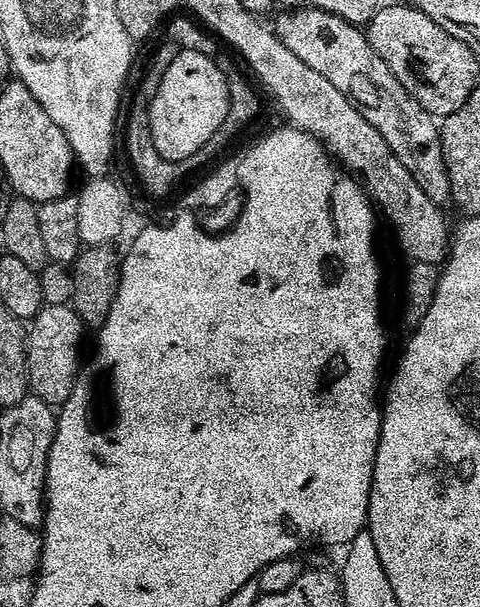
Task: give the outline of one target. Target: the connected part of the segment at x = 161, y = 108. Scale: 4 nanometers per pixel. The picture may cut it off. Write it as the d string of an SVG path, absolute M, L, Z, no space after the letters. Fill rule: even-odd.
M193 49L179 50L174 56L172 65L164 69L164 77L150 99L150 140L155 149L168 161L186 163L193 160L196 149L200 149L220 129L224 117L228 117L230 108L230 90L226 84L226 75L215 64L214 60L204 53Z

